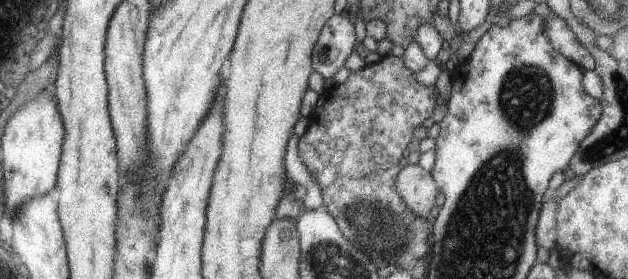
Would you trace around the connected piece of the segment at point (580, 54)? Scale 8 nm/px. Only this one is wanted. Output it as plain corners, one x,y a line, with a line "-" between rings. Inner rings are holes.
561,16
545,19
543,35
547,37
547,41
551,43
551,47
557,53
561,53
563,58
569,59
569,62
575,63
577,67
585,71
593,70
593,67
595,67
593,57
587,53
581,43
578,43

